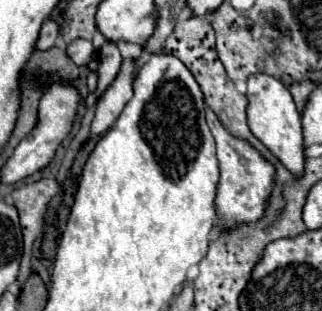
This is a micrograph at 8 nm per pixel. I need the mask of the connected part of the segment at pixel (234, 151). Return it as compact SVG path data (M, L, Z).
M206 111L208 127L216 139L216 155L220 161L220 181L216 189L214 209L216 209L216 229L218 233L232 231L240 225L254 223L264 217L268 201L272 197L272 187L276 179L276 167L270 163L258 149L254 149L246 139L230 135L224 125L218 121L214 111Z

